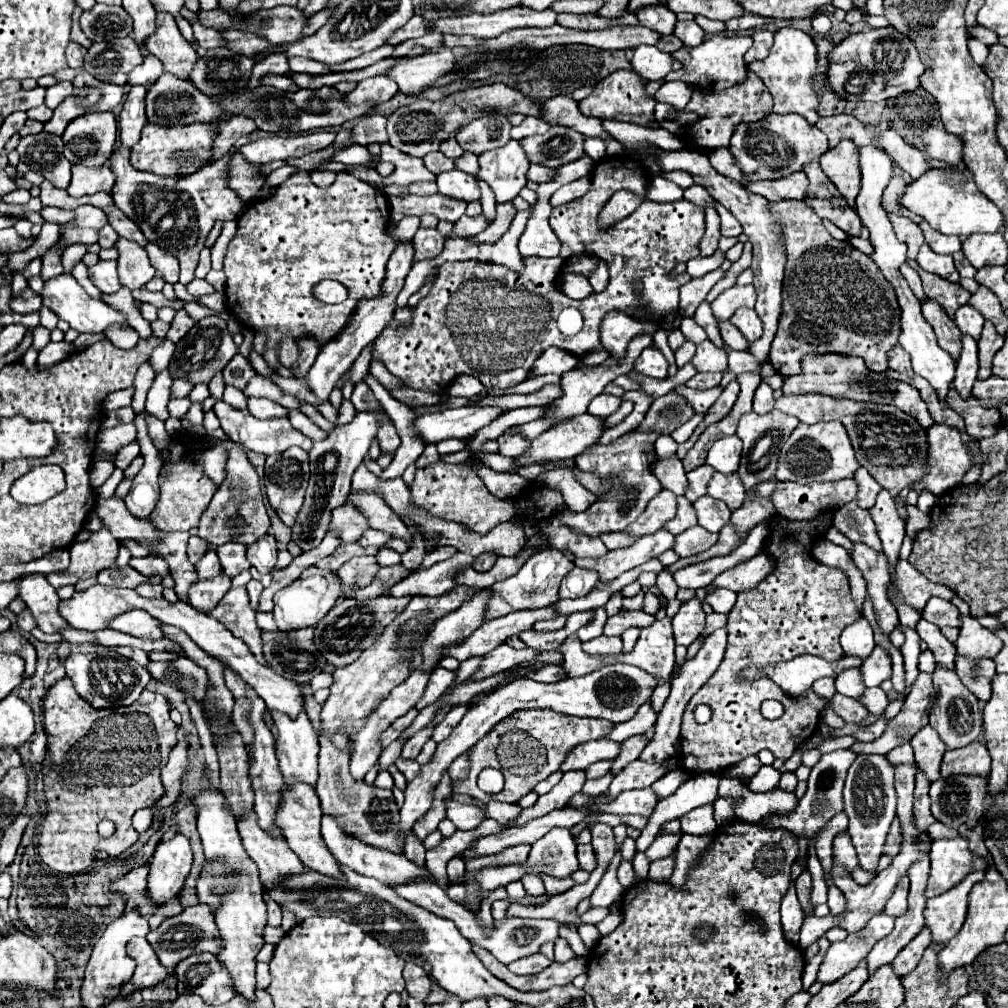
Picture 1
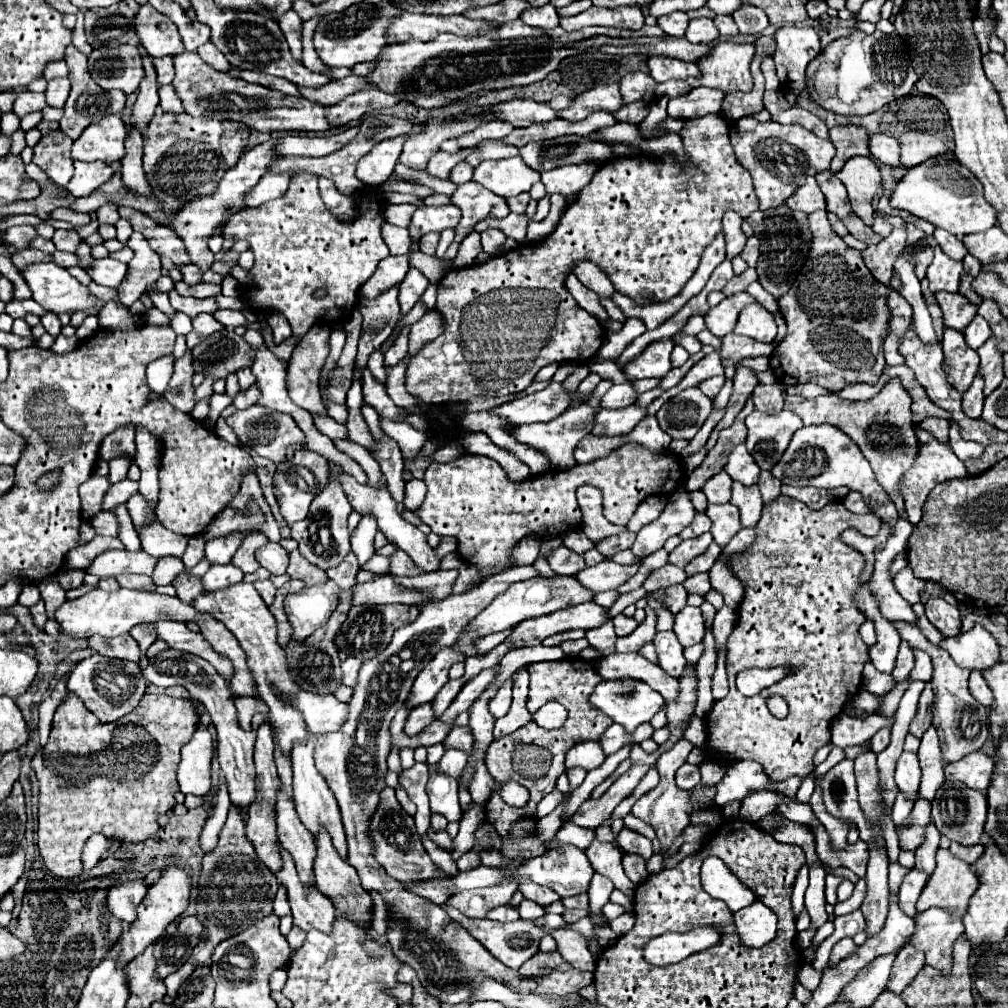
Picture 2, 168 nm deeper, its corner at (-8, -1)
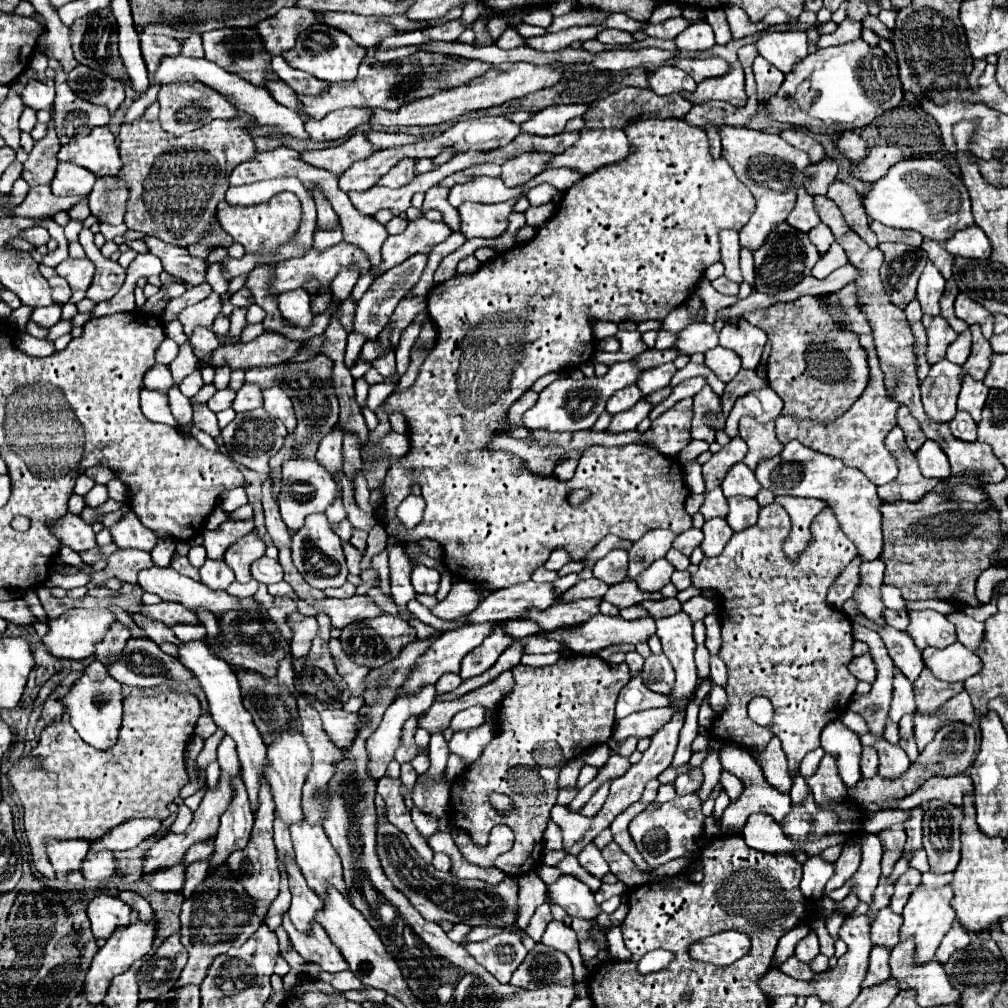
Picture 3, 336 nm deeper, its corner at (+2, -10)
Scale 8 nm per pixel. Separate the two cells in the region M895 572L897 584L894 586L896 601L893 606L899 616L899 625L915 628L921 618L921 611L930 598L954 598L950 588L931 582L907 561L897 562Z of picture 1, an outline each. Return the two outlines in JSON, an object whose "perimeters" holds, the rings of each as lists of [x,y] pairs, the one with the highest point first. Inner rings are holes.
{"perimeters":[[[[907,561],[897,562],[895,572],[897,584],[894,586],[894,598],[896,602],[906,603],[906,605],[922,611],[930,598],[949,600],[954,598],[954,592],[950,588],[931,582]]],[[[894,601],[893,606],[896,608],[896,613],[898,613],[899,616],[899,625],[915,628],[916,623],[918,623],[921,618],[921,611],[906,605],[906,603],[896,601]]]]}

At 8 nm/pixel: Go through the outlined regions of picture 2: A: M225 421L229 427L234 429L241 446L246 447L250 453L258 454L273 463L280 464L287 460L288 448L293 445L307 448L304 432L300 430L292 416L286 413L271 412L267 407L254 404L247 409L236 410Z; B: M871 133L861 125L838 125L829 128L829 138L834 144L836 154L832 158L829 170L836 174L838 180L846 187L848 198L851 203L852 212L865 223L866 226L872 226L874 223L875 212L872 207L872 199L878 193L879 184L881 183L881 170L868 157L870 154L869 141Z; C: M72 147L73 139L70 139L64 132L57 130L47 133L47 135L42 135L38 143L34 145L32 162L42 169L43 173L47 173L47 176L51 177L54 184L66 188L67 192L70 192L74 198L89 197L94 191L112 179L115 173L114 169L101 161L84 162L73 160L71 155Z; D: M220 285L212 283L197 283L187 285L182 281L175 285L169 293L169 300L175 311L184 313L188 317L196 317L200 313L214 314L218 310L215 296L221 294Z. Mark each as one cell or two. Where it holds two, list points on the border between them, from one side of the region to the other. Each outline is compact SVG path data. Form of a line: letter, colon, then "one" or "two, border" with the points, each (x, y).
A: one
B: two, border (867, 156), (852, 156), (836, 173)
C: two, border (73, 160), (73, 172), (65, 185), (66, 187)
D: two, border (174, 289), (182, 295), (199, 298), (214, 297)

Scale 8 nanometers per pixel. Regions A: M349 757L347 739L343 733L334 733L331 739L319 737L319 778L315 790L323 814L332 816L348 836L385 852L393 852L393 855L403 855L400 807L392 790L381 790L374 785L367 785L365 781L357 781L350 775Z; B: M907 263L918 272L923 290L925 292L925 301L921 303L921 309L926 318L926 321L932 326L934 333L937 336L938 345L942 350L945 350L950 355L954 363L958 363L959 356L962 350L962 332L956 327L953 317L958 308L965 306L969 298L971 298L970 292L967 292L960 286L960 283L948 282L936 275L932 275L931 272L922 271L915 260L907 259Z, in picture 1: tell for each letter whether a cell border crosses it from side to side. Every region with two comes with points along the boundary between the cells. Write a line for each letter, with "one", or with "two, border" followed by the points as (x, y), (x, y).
A: one
B: two, border (926, 298), (935, 302), (952, 318)

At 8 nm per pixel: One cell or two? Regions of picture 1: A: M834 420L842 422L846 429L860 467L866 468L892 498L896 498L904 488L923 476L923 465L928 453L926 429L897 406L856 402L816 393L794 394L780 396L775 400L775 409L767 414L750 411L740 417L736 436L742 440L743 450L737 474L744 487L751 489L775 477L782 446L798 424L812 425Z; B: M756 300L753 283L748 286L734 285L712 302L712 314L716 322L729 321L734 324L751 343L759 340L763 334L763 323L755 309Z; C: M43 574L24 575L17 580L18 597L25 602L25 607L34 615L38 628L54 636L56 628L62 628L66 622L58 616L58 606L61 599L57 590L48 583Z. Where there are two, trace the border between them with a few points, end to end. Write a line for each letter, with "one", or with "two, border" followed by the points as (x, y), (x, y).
A: two, border (775, 409), (777, 408), (793, 415), (800, 423)
B: two, border (754, 309), (741, 306), (729, 320)
C: one

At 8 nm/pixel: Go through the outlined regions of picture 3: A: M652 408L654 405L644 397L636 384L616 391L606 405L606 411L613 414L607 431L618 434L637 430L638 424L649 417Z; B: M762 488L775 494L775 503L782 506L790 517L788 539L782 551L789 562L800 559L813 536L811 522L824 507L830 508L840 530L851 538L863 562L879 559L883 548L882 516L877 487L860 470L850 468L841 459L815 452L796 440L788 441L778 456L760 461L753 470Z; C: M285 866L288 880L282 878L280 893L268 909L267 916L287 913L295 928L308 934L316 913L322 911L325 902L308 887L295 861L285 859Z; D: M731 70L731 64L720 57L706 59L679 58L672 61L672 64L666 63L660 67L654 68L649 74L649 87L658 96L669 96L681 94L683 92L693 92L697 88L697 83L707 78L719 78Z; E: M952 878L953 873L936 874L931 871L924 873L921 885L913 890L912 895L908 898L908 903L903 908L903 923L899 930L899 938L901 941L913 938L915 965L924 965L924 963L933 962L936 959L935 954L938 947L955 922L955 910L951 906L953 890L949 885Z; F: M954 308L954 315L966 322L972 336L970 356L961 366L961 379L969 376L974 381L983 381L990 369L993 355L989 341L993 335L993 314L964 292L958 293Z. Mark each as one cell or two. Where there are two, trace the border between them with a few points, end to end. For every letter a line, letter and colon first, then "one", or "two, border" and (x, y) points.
A: two, border (643, 397), (624, 411), (617, 411), (613, 414)
B: two, border (775, 496), (786, 494), (814, 497), (821, 499), (826, 506)
C: two, border (288, 880), (290, 902), (287, 912)
D: two, border (671, 64), (683, 69), (697, 82)
E: two, border (920, 885), (926, 888), (948, 885)
F: two, border (969, 327), (976, 324), (988, 341)

